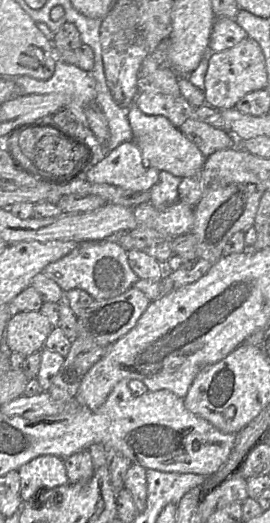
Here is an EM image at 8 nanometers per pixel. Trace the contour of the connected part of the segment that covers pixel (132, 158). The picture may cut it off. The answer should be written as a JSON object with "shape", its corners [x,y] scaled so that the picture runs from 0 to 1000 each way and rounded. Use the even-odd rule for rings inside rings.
{"shape":[[[467,270],[407,287],[337,319],[315,338],[344,352],[404,352],[470,363],[556,365],[589,344],[593,327],[544,317],[511,279]]]}

